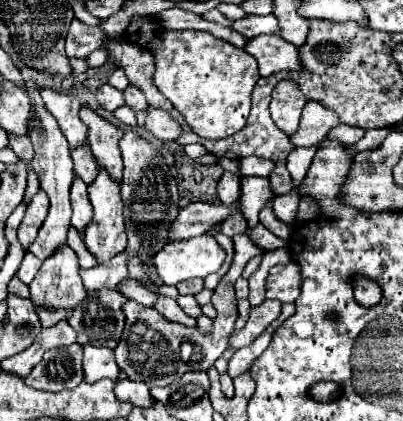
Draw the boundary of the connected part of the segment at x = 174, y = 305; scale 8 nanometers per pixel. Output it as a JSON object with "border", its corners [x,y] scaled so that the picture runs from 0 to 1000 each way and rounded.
{"border":[[[362,670],[357,679],[362,679],[362,689],[372,689],[372,694],[382,694],[382,698],[392,703],[392,713],[387,713],[382,732],[387,732],[397,746],[407,746],[407,751],[412,751],[417,760],[427,760],[427,765],[442,765],[442,770],[457,770],[457,774],[471,774],[471,779],[476,779],[476,774],[486,774],[486,760],[481,760],[481,755],[471,755],[471,751],[462,751],[462,746],[442,732],[442,717],[437,717],[437,713],[427,713],[427,708],[412,708],[412,703],[392,698],[372,670]]]}

